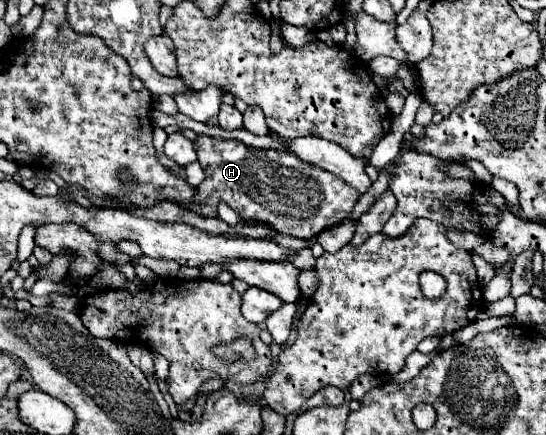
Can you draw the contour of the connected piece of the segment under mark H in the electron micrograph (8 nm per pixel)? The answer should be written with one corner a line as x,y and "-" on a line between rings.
198,135
196,143
200,147
198,161
204,169
204,181
196,187
196,197
190,205
202,217
218,217
218,203
224,201
244,221
266,223
278,233
312,239
348,217
360,197
340,177
300,161
290,151
248,149
242,141
224,141
206,135

